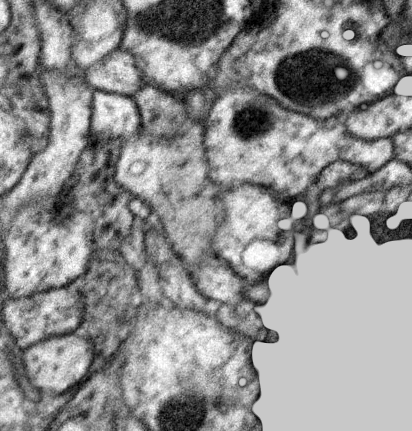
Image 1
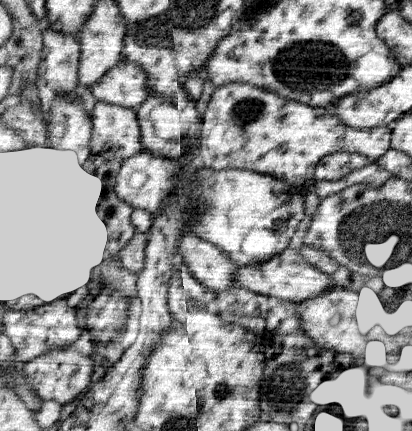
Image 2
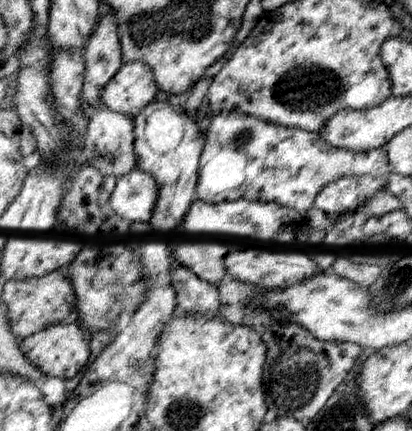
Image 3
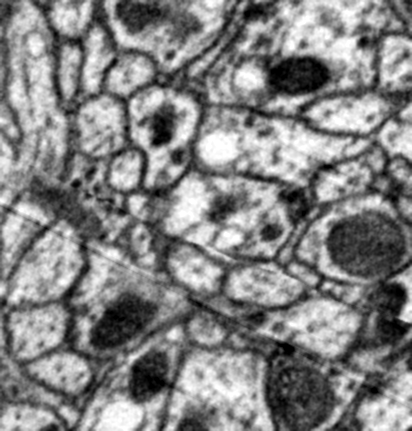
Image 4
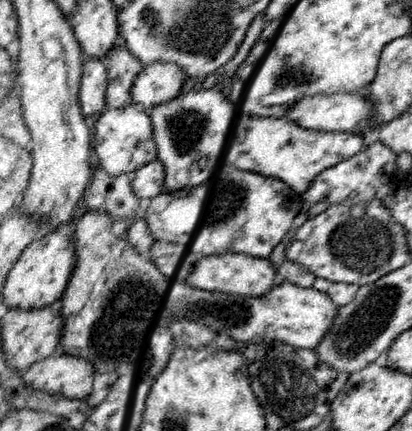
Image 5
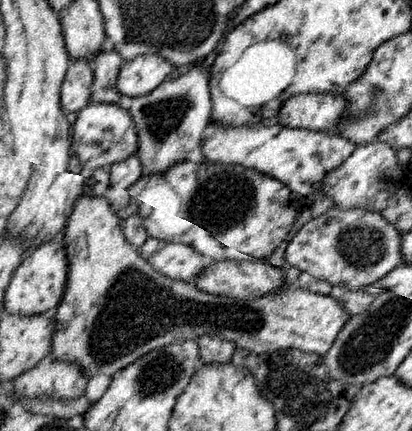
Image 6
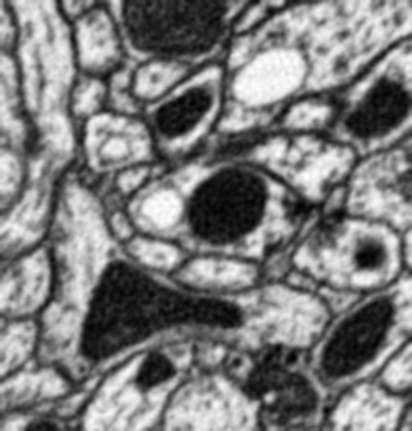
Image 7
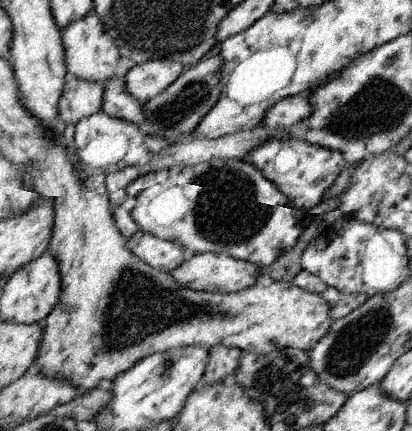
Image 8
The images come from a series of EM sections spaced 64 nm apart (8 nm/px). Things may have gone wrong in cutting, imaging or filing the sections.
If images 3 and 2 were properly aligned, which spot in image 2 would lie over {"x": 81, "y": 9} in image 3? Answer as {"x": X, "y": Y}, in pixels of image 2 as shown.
{"x": 83, "y": 7}

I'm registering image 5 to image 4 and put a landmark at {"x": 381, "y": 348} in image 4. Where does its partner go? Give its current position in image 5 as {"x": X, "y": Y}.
{"x": 364, "y": 341}

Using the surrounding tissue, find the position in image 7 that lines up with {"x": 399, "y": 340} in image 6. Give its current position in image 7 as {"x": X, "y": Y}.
{"x": 389, "y": 337}

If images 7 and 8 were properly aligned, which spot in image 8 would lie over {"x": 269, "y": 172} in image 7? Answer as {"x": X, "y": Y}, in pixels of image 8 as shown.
{"x": 260, "y": 172}

